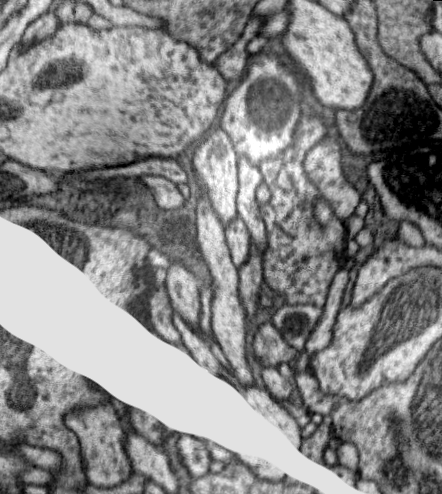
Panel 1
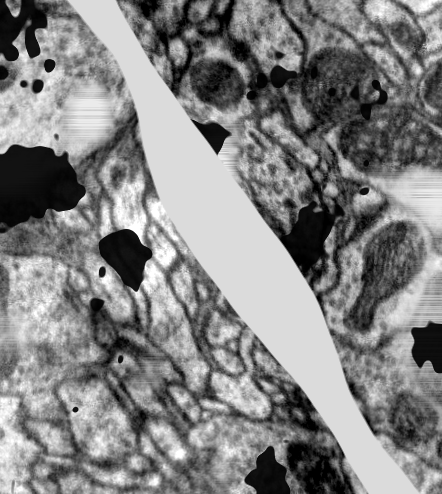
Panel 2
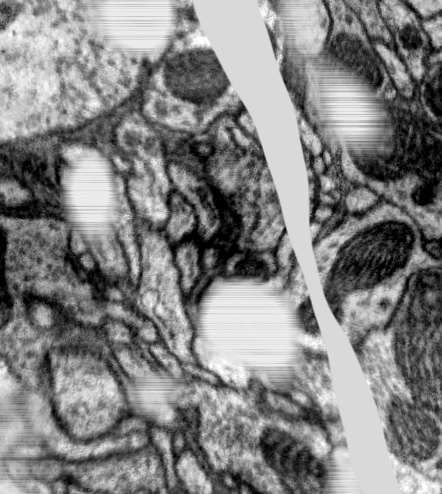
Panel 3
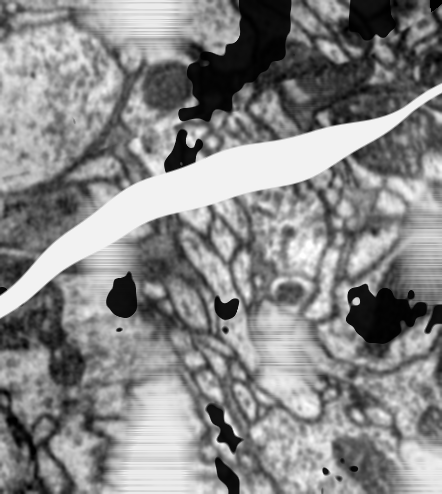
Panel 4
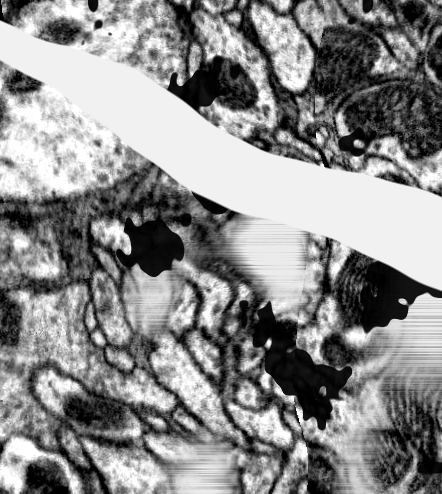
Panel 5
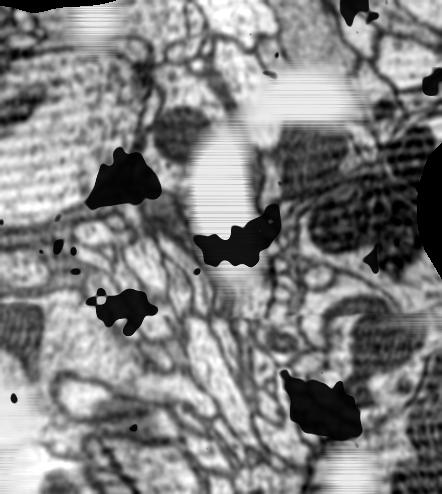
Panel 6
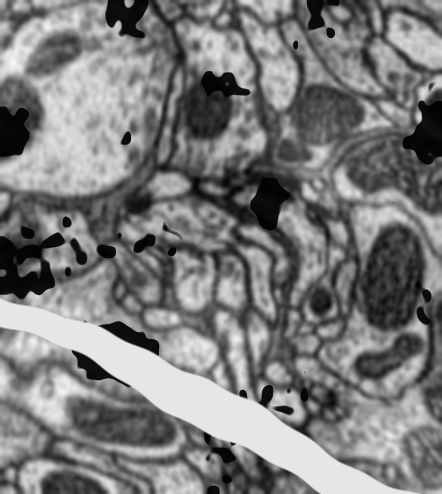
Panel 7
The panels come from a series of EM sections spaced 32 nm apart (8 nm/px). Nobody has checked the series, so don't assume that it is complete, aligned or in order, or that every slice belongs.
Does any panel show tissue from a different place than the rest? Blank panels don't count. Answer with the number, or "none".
none

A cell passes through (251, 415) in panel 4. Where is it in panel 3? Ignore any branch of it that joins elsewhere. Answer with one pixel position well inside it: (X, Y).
(171, 364)

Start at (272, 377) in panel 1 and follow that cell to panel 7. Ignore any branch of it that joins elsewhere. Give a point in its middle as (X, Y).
(275, 371)

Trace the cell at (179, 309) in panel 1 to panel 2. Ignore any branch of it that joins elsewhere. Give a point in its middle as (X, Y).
(117, 304)

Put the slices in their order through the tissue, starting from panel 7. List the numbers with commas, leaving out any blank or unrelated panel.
7, 5, 6, 3, 2, 4, 1

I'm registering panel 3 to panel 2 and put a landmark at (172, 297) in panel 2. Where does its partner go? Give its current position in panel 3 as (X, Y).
(170, 265)

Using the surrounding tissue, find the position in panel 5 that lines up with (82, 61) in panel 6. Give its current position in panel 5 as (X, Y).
(114, 0)

